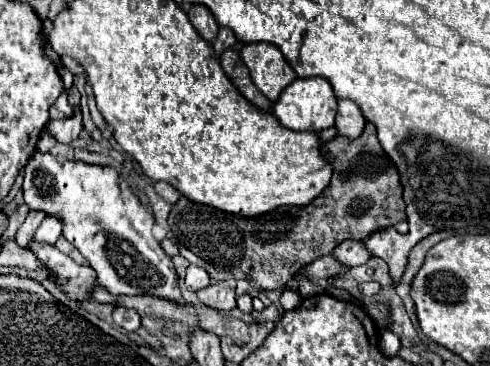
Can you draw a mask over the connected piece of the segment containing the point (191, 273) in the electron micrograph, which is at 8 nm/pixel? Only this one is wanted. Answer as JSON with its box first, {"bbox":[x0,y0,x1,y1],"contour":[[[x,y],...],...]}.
{"bbox":[185,265,209,291],"contour":[[[189,265],[187,267],[187,275],[185,275],[185,287],[189,289],[189,291],[199,291],[199,289],[203,289],[203,287],[207,287],[209,285],[209,275],[207,275],[207,271],[205,269],[201,269],[201,267],[197,267],[197,265]]]}

